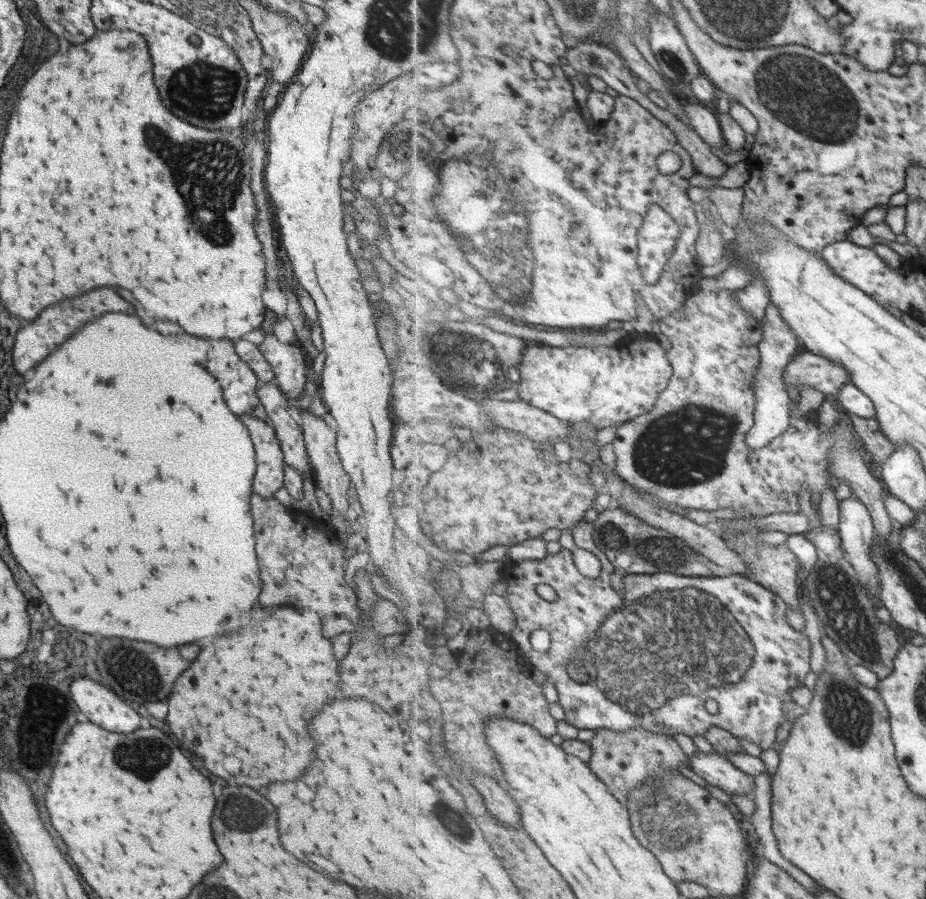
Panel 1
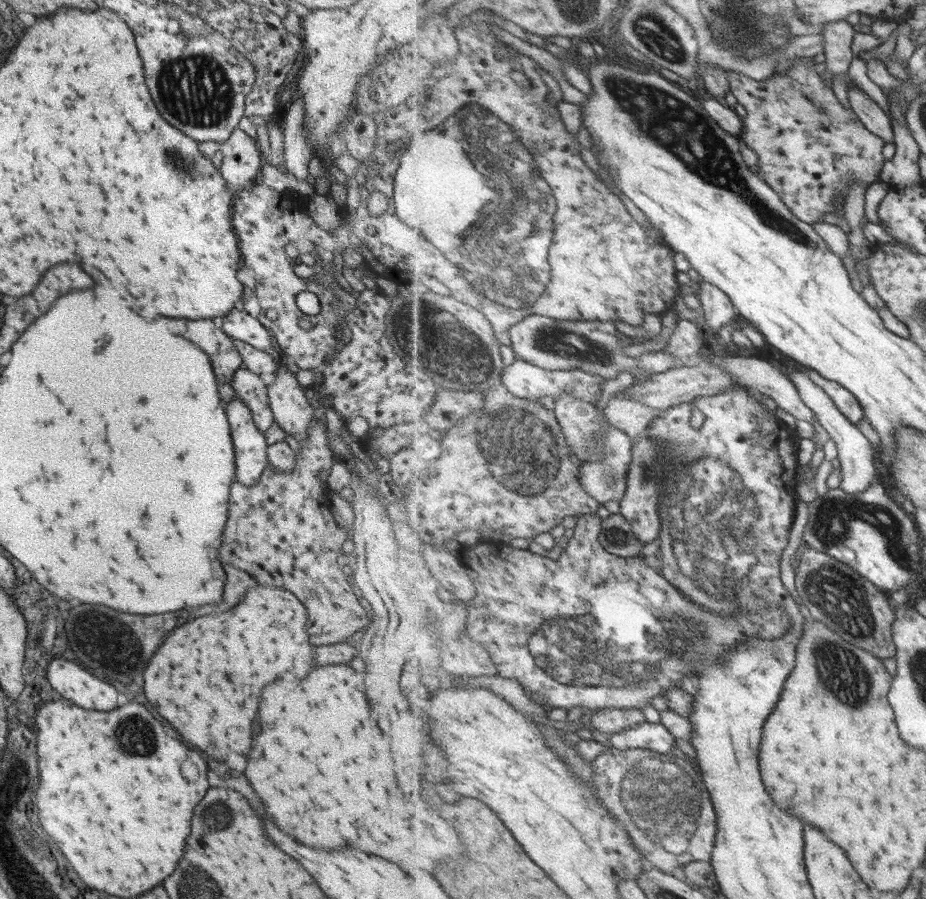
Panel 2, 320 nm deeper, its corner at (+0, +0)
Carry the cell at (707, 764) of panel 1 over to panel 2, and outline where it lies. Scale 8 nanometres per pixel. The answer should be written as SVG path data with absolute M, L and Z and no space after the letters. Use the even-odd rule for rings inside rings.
M642 722L637 726L622 730L611 737L612 747L618 750L626 749L648 749L655 753L671 756L671 749L676 747L674 734L662 723Z

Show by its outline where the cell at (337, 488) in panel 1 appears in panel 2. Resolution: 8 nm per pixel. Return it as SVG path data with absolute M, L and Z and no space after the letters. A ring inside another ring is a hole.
M277 364L273 373L275 380L266 386L268 405L273 420L281 430L284 430L285 434L292 435L297 442L302 443L306 439L306 428L313 421L317 421L313 418L313 407L304 397L304 388L297 383L294 373L287 369L287 365Z

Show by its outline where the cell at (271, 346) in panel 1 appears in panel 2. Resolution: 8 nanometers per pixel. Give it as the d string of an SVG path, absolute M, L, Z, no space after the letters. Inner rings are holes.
M235 307L221 317L221 328L227 336L260 351L270 348L273 338L267 329L245 311Z

